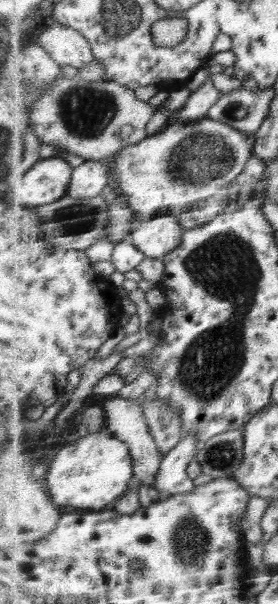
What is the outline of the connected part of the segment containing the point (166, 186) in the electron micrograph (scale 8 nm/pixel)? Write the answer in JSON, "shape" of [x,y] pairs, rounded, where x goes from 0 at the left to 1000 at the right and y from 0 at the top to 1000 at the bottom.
{"shape":[[[734,195],[597,209],[583,217],[504,233],[500,238],[460,240],[442,250],[406,255],[385,262],[385,268],[399,268],[414,278],[424,318],[460,323],[468,339],[500,353],[496,366],[511,369],[558,363],[572,353],[665,353],[712,334],[781,325],[874,286],[896,265],[917,258],[917,247],[921,224],[860,217],[820,204]]]}

